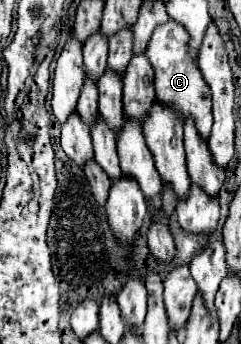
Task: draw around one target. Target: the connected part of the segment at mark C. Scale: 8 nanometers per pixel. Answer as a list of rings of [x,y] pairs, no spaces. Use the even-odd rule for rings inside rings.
[[[170,18],[166,24],[160,24],[154,28],[150,44],[146,48],[146,56],[150,58],[150,64],[154,66],[156,98],[162,100],[162,104],[176,108],[184,118],[192,116],[198,122],[200,134],[206,138],[212,126],[210,86],[206,84],[198,64],[188,56],[188,42],[190,42],[190,34],[186,32],[186,28],[180,22]]]

